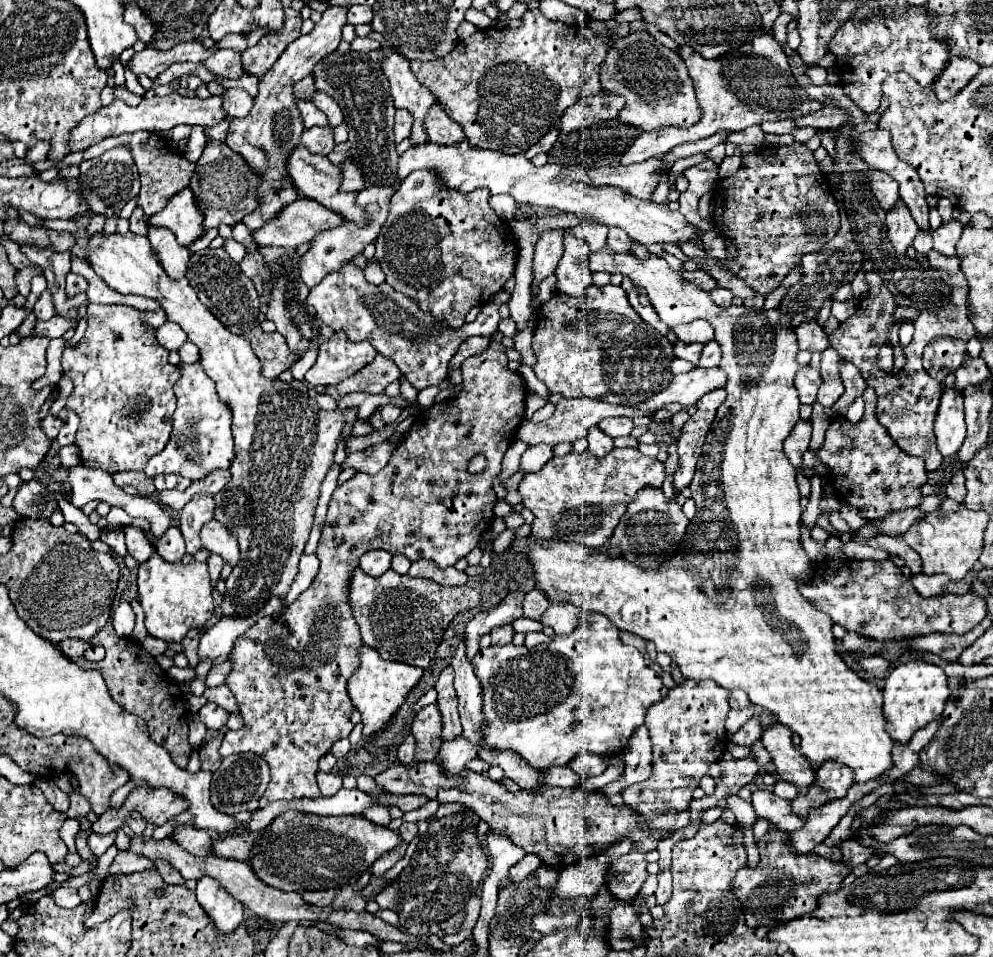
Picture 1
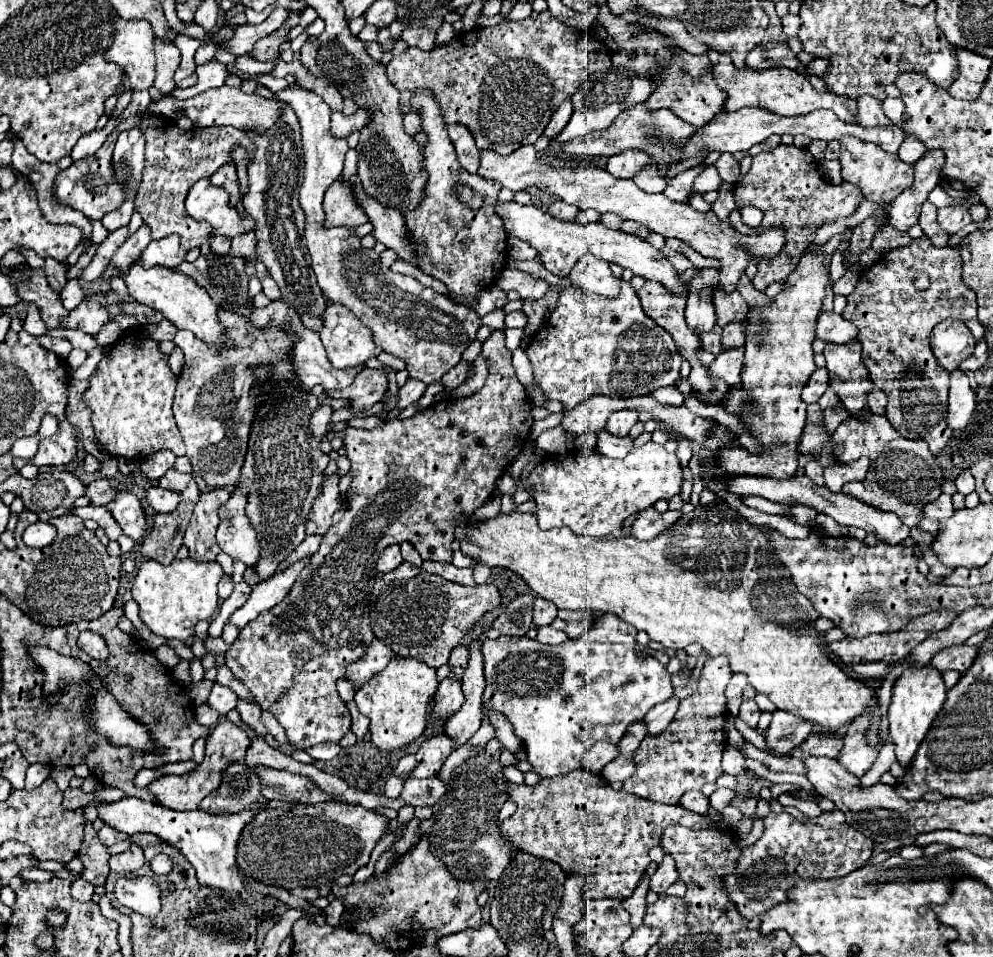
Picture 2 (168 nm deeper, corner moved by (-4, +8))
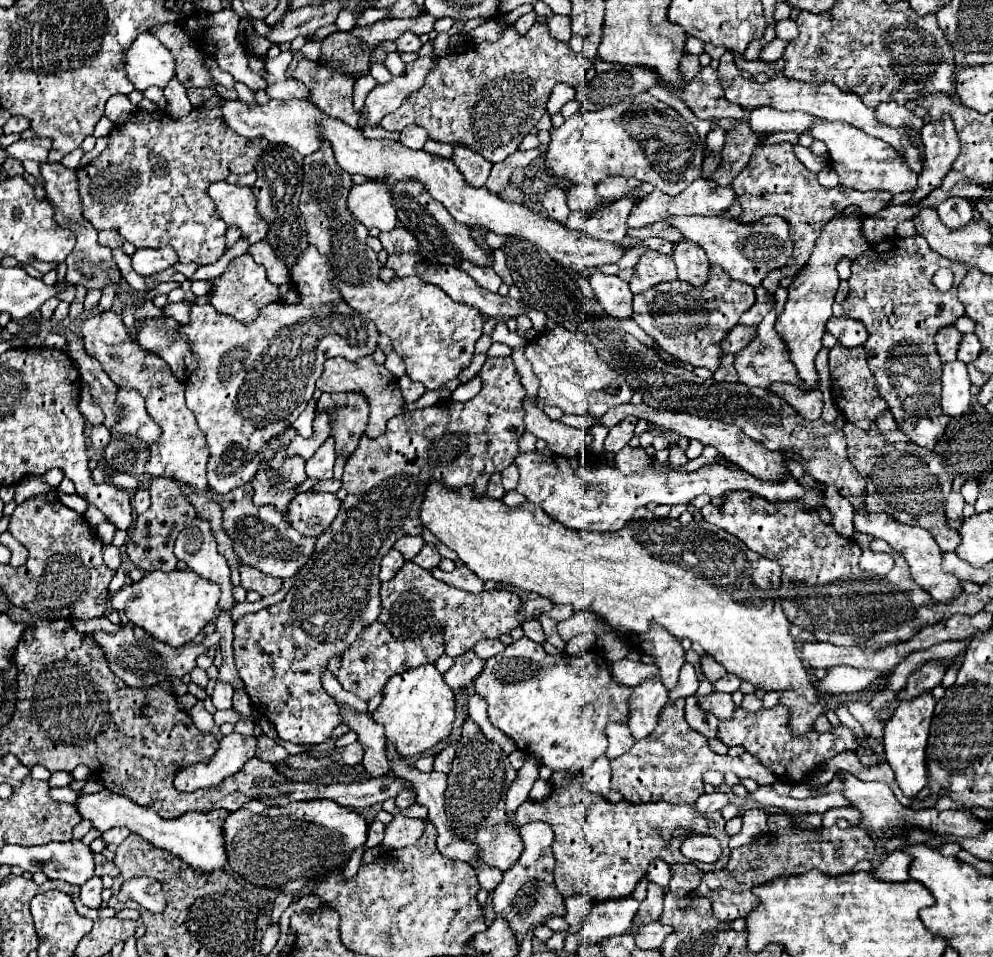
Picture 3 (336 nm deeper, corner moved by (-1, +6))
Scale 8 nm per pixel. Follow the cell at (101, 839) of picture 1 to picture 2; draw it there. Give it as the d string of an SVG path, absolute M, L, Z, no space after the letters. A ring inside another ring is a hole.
M106 825L98 831L98 835L100 835L100 841L102 841L106 847L110 847L110 845L114 845L114 843L118 843L118 841L126 841L126 839L128 839L126 833L116 831L116 829L112 829L112 827L106 827Z

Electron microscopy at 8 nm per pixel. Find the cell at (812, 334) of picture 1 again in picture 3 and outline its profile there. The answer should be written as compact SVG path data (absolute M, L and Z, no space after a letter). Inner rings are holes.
M831 317L827 321L827 331L837 337L845 347L857 347L867 341L867 329L861 321L851 317Z

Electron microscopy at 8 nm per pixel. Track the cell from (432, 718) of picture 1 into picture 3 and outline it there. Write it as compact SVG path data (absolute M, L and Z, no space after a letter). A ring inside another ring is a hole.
M467 651L465 655L455 659L455 665L443 675L443 679L455 693L459 693L473 683L473 679L481 673L483 665L485 665L483 659L479 659L473 651Z

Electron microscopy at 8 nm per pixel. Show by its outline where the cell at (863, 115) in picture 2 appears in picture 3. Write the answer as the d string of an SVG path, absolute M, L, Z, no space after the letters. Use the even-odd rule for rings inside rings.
M879 103L875 107L875 115L877 119L881 119L881 123L889 125L889 127L913 127L913 129L921 129L925 125L925 121L917 115L913 115L913 111L909 111L907 107L899 105L899 103Z

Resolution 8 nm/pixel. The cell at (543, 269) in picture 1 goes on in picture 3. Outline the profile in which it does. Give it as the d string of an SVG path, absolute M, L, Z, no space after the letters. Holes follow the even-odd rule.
M547 191L543 197L543 207L551 219L557 219L561 223L565 223L569 217L565 191Z

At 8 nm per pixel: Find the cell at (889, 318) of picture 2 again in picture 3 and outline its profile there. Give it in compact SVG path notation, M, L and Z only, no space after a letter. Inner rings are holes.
M921 235L907 239L893 237L881 243L895 243L897 247L889 253L877 253L871 247L863 257L853 261L849 295L843 301L843 309L845 315L865 323L869 331L869 339L863 345L867 363L897 427L901 427L909 441L933 449L949 423L949 417L941 411L941 361L933 347L933 337L941 327L953 325L965 315L957 299L957 285L965 277L967 267L937 255ZM939 267L947 267L955 275L955 283L947 293L941 293L931 283Z

